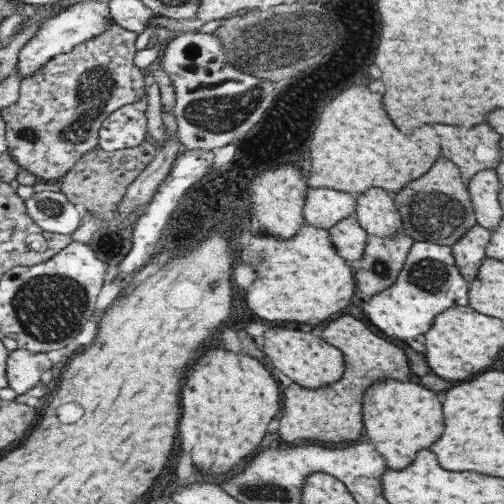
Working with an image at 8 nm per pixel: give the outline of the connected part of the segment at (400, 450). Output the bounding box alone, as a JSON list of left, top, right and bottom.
[362,380,444,470]

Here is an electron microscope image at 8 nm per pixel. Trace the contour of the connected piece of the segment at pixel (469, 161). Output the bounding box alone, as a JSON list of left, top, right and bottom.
[434,124,502,181]

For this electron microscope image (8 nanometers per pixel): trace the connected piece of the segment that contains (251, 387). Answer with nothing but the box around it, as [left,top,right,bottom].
[180,348,280,476]

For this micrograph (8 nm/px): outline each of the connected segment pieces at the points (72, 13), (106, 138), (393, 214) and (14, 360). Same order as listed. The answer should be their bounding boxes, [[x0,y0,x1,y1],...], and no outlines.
[[16,1,111,79],[99,97,147,151],[354,187,404,237],[5,349,53,395]]

